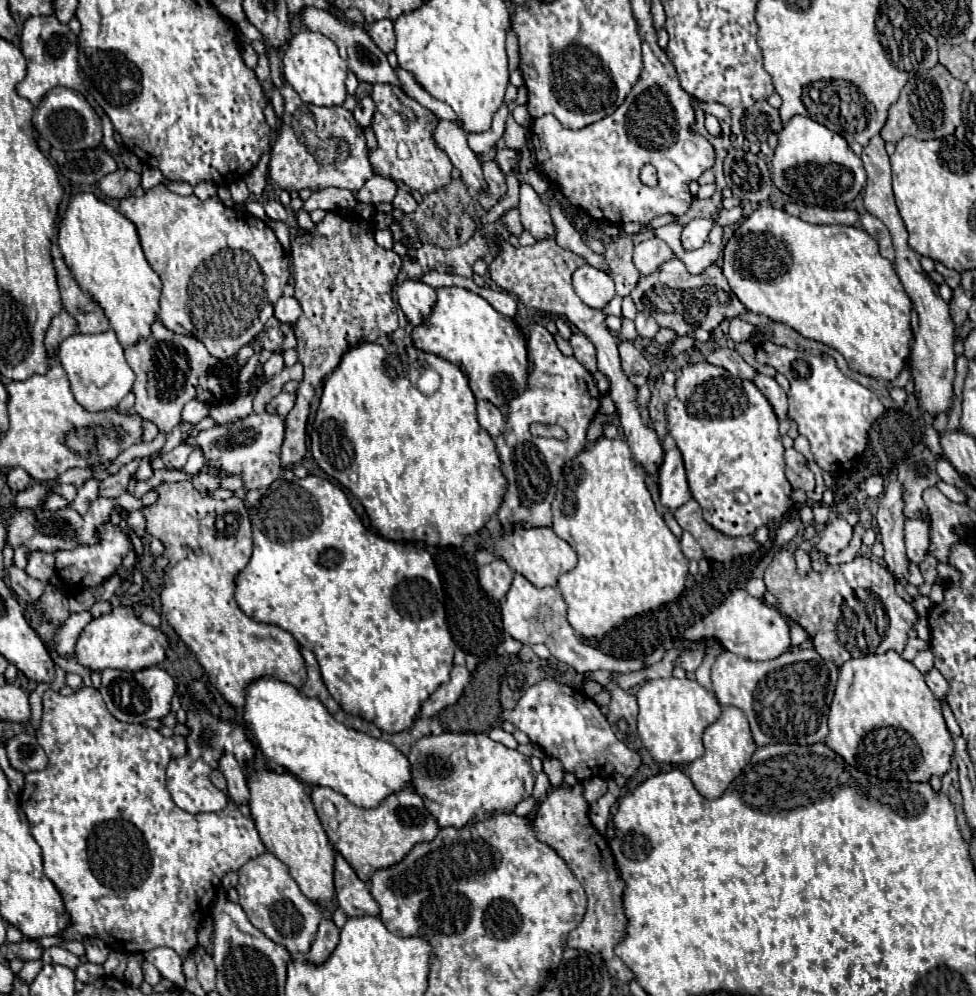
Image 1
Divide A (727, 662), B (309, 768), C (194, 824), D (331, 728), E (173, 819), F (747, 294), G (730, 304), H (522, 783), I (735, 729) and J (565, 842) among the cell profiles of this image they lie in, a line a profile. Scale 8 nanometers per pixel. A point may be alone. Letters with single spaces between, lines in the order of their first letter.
A
B D
C E
F
G
H
I
J

